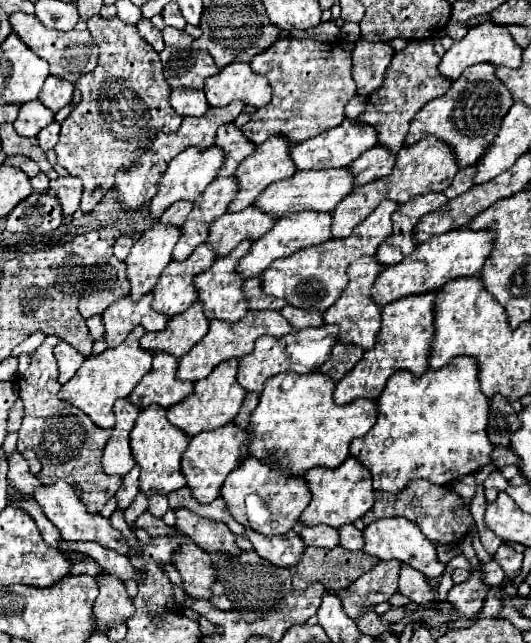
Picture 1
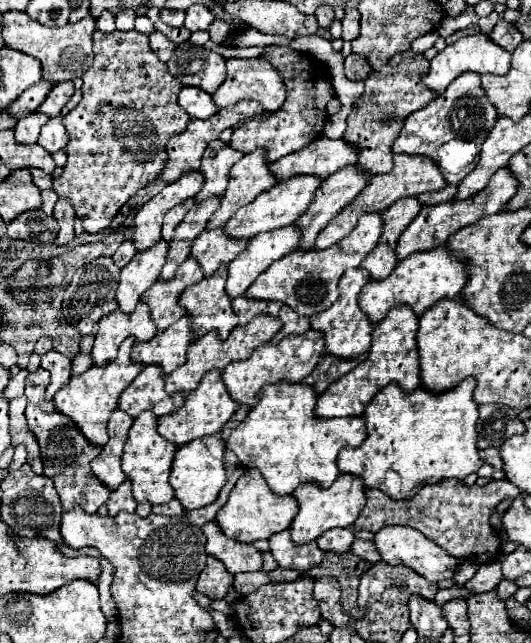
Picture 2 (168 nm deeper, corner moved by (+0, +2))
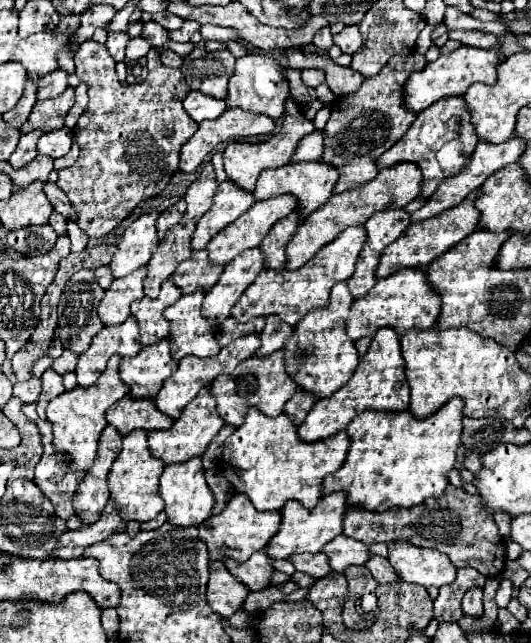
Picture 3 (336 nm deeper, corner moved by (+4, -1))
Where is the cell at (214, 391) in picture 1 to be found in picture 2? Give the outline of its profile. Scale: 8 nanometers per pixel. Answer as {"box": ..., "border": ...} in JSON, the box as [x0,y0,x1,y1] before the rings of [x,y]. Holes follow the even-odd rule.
{"box":[158,369,238,445],"border":[[[212,369],[202,377],[198,389],[194,389],[192,393],[186,395],[186,403],[176,413],[170,413],[168,417],[158,419],[158,433],[176,445],[184,445],[192,439],[200,439],[204,435],[218,433],[224,427],[224,423],[232,419],[236,409],[238,409],[238,405],[236,405],[236,401],[232,401],[232,395],[228,393],[228,389],[222,381],[222,371]]]}

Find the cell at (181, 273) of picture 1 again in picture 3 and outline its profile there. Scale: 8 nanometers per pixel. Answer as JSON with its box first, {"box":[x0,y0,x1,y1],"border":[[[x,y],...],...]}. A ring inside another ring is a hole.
{"box":[132,280,182,346],"border":[[[164,280],[164,284],[160,286],[160,296],[156,300],[144,296],[142,300],[136,300],[132,304],[132,316],[136,318],[138,328],[140,328],[138,342],[142,346],[156,344],[168,336],[170,322],[164,318],[162,312],[170,304],[174,304],[180,296],[182,296],[180,288],[176,288],[172,280]]]}

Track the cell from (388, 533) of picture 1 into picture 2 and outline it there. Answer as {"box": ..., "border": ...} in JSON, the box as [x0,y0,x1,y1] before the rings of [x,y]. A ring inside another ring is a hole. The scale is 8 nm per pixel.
{"box":[374,525,458,583],"border":[[[392,525],[392,527],[384,527],[374,535],[374,545],[382,557],[382,561],[386,561],[388,565],[408,565],[412,567],[416,573],[420,573],[422,577],[426,577],[432,583],[438,583],[442,579],[450,579],[454,577],[454,571],[458,567],[458,559],[448,555],[442,547],[438,547],[436,543],[428,541],[418,529],[412,527],[404,527],[404,525]]]}

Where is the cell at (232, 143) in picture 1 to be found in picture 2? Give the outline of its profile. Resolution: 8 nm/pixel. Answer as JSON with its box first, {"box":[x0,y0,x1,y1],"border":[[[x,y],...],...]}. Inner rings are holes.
{"box":[194,139,244,201],"border":[[[220,139],[210,141],[204,151],[202,165],[200,165],[200,171],[204,173],[206,181],[204,181],[202,191],[194,199],[202,201],[210,195],[222,195],[226,191],[228,173],[230,173],[232,165],[242,157],[244,155],[240,155],[240,151],[232,149],[232,145],[228,145],[224,141],[220,141]]]}

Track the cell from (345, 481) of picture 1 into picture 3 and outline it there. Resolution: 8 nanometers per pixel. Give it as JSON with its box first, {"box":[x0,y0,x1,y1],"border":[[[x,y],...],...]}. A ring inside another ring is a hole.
{"box":[264,492,346,560],"border":[[[334,492],[334,494],[322,496],[320,502],[316,504],[316,508],[312,508],[312,510],[306,510],[300,502],[290,500],[288,504],[284,504],[284,508],[280,512],[282,524],[280,524],[278,532],[272,536],[272,540],[264,548],[266,556],[288,560],[296,552],[310,552],[310,554],[322,552],[322,548],[330,540],[334,540],[336,536],[342,534],[344,512],[346,512],[346,494],[344,492]]]}

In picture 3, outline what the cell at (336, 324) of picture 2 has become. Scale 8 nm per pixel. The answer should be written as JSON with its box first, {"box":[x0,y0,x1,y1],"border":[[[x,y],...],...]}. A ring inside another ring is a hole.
{"box":[284,282,358,398],"border":[[[338,282],[330,292],[328,308],[314,308],[296,326],[292,336],[284,342],[284,368],[296,380],[298,388],[306,390],[316,398],[328,398],[338,388],[342,388],[354,368],[358,366],[358,352],[352,340],[346,336],[346,318],[354,298],[346,282]]]}

